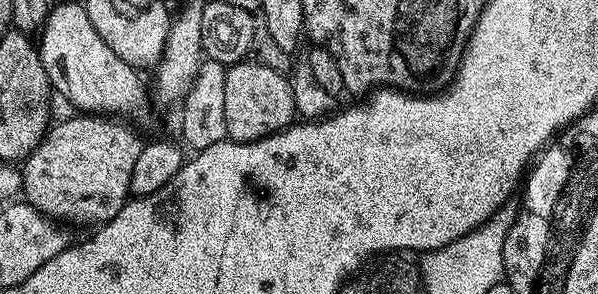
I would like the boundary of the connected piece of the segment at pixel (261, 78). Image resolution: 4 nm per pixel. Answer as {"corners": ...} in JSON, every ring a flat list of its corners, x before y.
{"corners":[[245,58,239,64,233,64,226,74,226,130,227,139,236,140,240,144,249,144,252,140,266,139,283,132,293,123,297,115,295,98,289,77,278,70,270,70,270,66,262,66,251,58]]}

